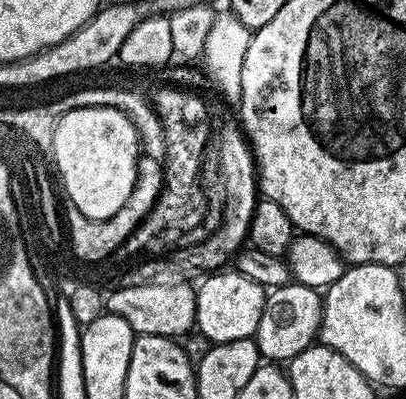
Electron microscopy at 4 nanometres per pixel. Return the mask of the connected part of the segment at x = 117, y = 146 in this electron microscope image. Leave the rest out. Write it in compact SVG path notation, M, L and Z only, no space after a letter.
M82 107L80 110L68 111L56 121L52 133L54 155L51 160L60 172L60 181L72 200L72 205L81 217L89 217L95 221L110 219L122 209L122 203L130 199L130 191L134 191L136 168L142 156L142 140L136 129L136 122L114 107Z

